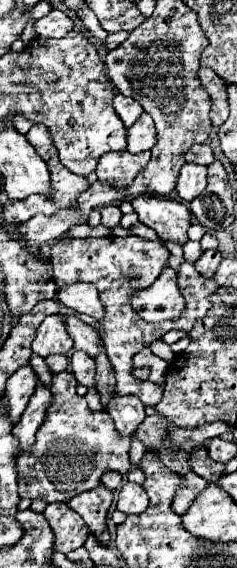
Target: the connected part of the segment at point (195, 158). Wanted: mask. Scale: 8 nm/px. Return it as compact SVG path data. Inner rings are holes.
M198 144L198 146L192 146L188 152L186 152L186 162L198 162L198 164L210 164L214 160L212 156L212 148L208 144Z

